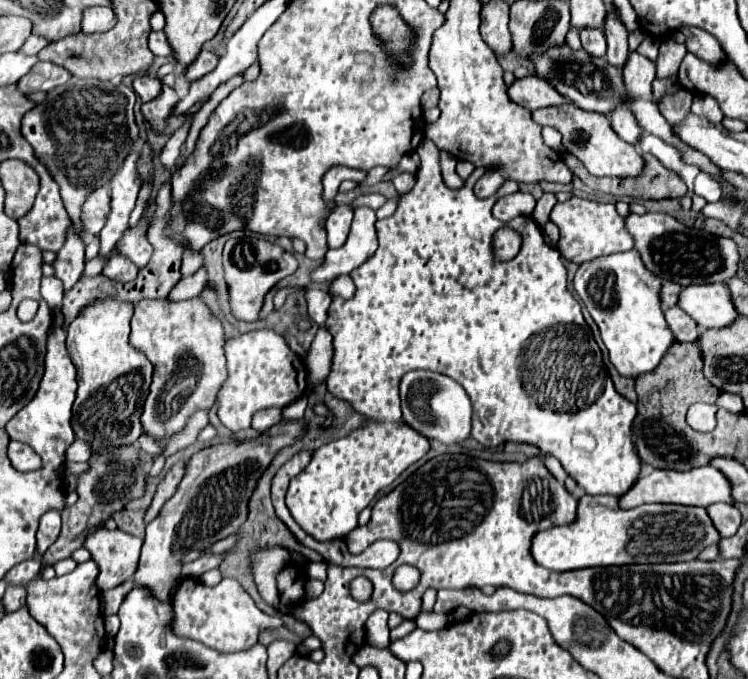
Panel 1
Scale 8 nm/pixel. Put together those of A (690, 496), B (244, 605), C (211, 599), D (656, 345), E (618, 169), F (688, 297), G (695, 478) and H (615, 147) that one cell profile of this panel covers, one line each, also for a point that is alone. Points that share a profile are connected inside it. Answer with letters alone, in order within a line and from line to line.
A G
B C
D
E H
F

